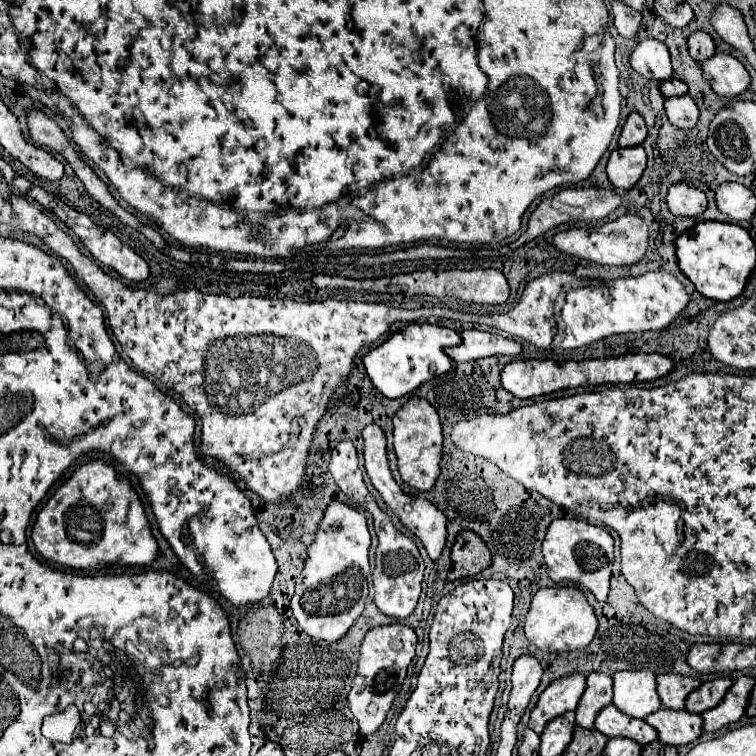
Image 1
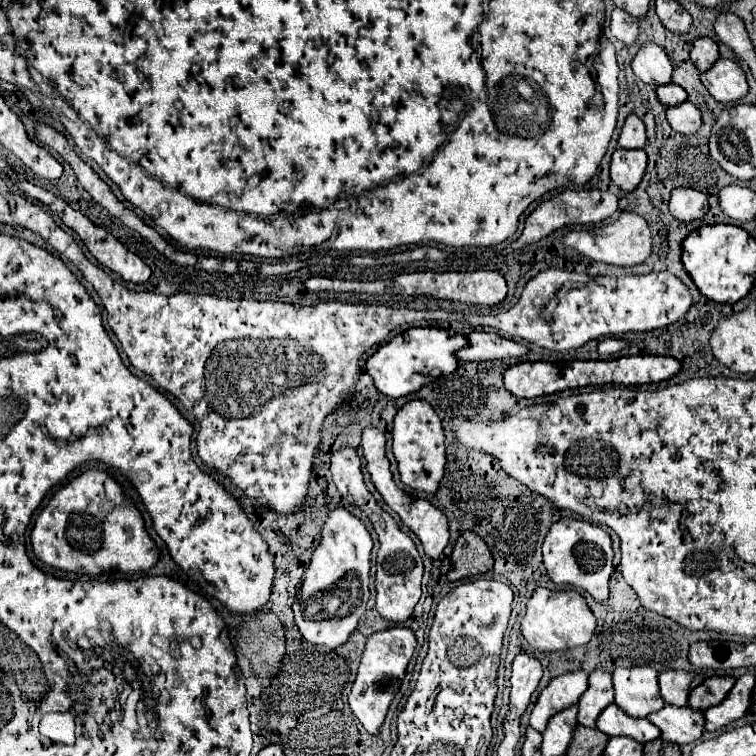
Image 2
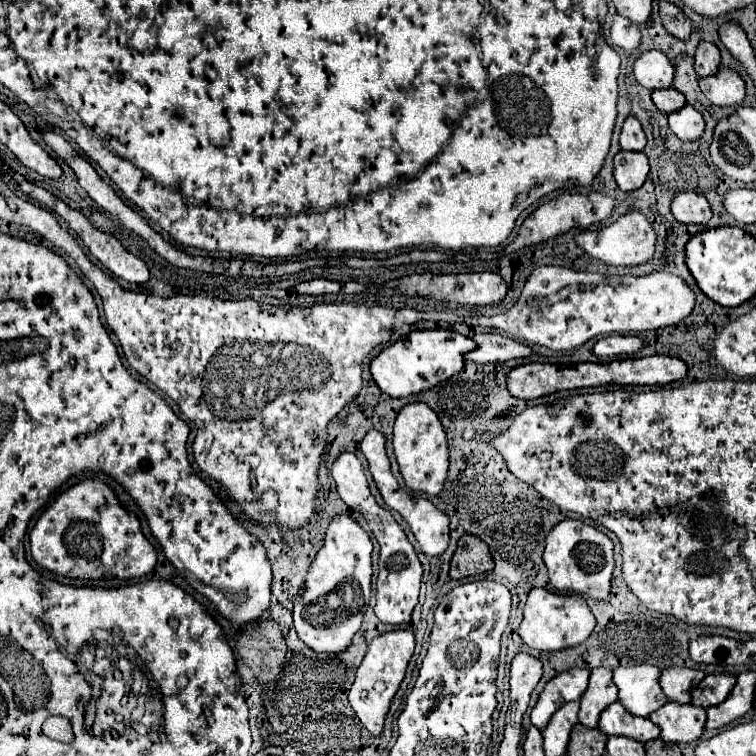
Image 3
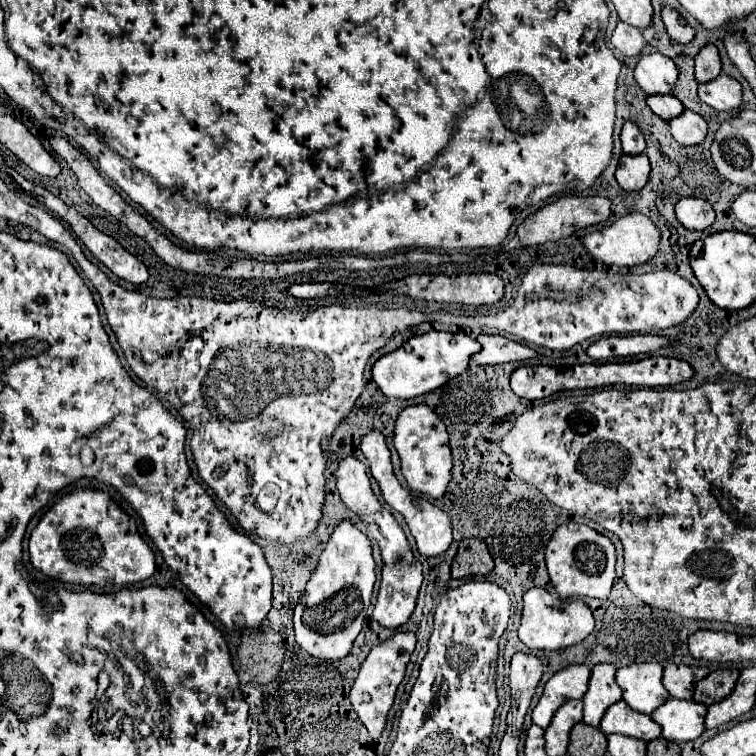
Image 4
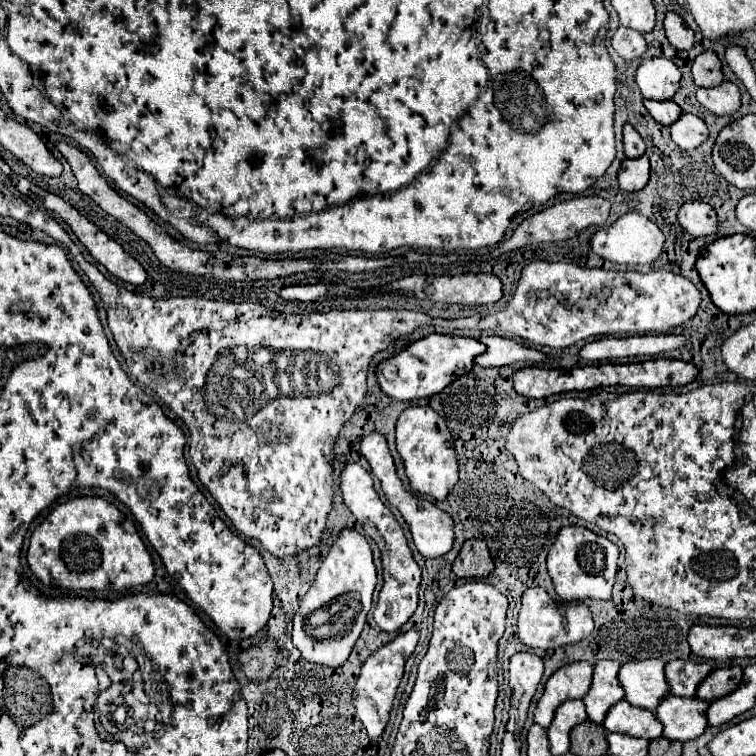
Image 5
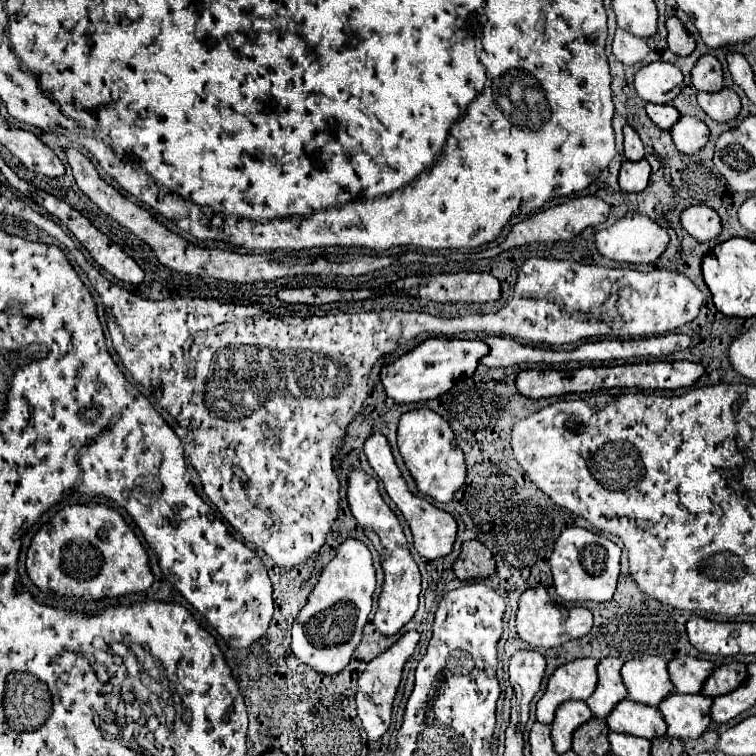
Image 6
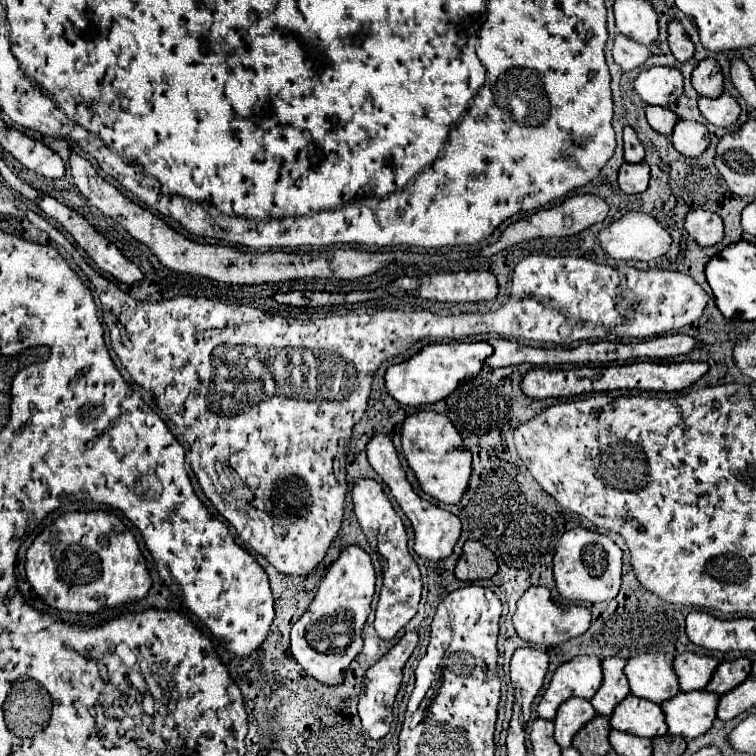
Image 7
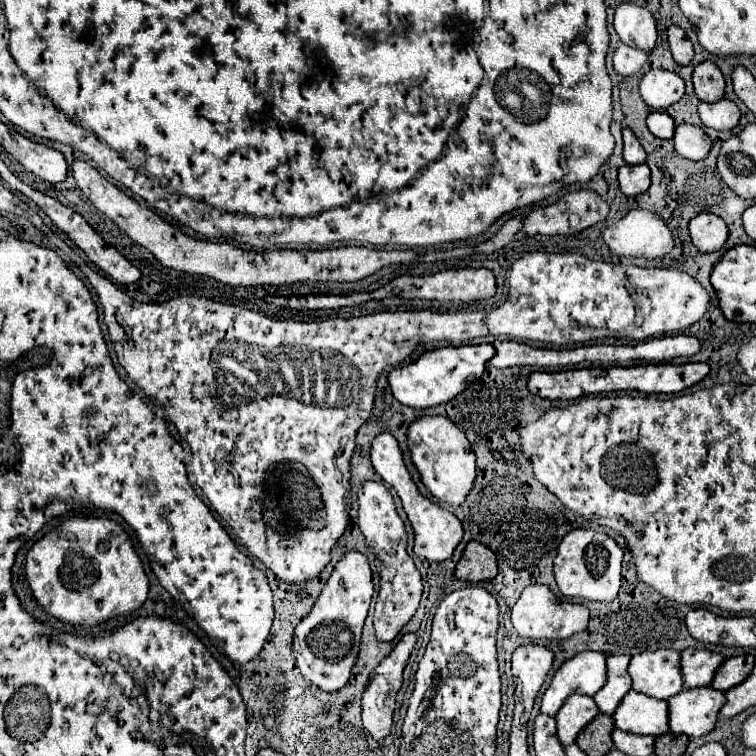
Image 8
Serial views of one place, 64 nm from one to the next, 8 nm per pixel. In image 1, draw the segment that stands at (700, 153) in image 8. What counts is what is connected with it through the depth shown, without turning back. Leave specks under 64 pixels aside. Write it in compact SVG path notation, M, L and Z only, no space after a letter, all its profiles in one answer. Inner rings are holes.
M688 94L666 98L664 108L666 108L666 114L670 118L670 124L674 124L674 126L678 126L682 130L684 128L694 128L698 118L700 118L698 106L694 104L694 100Z

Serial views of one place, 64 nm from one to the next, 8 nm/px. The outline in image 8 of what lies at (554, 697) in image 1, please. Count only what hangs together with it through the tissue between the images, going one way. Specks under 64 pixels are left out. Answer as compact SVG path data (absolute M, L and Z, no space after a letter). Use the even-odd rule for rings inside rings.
M582 652L566 660L554 674L550 688L542 696L540 712L556 716L570 694L594 696L606 682L606 654Z

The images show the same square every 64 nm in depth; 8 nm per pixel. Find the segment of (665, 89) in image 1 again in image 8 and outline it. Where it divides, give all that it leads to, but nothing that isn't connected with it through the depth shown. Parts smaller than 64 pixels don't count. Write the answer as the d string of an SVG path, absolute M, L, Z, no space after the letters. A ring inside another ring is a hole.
M650 112L646 122L648 122L650 132L654 132L662 140L670 140L672 134L674 134L674 128L676 128L674 118L666 112Z

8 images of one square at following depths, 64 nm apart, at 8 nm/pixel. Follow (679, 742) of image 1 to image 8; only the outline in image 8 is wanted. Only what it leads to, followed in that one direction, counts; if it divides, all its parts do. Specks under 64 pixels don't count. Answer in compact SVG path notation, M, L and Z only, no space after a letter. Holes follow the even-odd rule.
M706 686L682 690L668 700L668 726L674 734L698 738L710 732L724 706L724 694Z

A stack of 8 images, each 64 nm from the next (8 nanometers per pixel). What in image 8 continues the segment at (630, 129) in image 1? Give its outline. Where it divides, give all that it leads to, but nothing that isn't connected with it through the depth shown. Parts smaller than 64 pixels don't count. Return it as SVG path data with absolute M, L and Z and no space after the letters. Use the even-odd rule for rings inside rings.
M624 128L622 134L624 134L624 162L626 164L642 164L646 158L646 152L640 146L634 132L630 128Z

